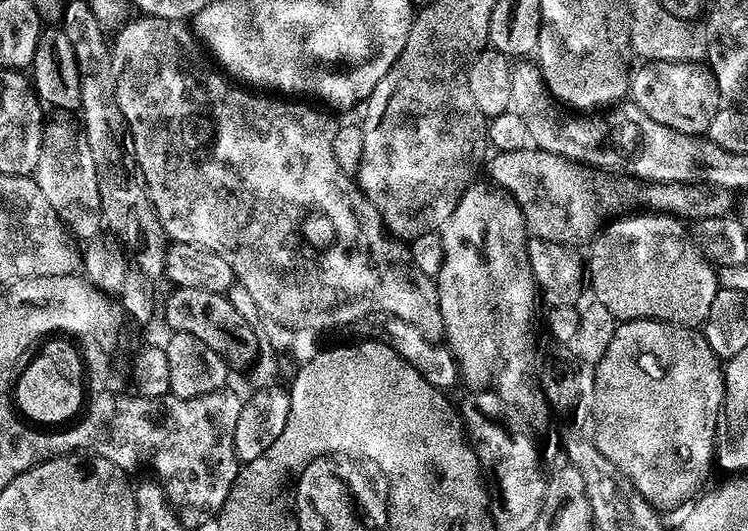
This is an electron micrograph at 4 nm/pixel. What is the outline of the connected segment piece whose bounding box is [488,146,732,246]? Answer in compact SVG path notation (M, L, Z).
M533 146L526 150L496 152L488 162L491 176L489 179L497 187L504 189L522 210L524 226L533 239L580 246L583 240L591 241L609 222L639 213L641 210L662 216L674 216L681 222L695 222L715 216L725 217L732 204L729 197L731 195L724 188L678 182L654 184L638 180L634 176L606 172L603 168L591 168L588 164L577 164L564 156L561 160L556 160L557 156L558 154Z

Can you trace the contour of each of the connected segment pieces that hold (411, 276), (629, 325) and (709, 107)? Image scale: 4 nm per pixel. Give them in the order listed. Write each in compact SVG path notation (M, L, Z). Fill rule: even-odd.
M141 15L138 19L140 20L134 18L125 23L119 29L120 37L117 38L116 44L114 40L115 55L117 57L125 56L128 59L124 68L122 64L116 77L116 97L124 120L128 123L130 151L136 157L138 166L146 178L150 202L162 222L165 237L171 243L188 243L190 246L210 251L211 254L221 255L223 261L232 269L235 283L246 286L247 293L254 298L254 303L264 315L264 319L273 319L278 326L291 328L296 334L324 332L327 328L336 328L339 324L346 323L347 320L360 320L363 316L384 312L380 314L397 316L402 322L408 322L410 326L414 326L414 330L418 330L418 334L422 334L422 338L433 342L443 341L444 323L442 322L442 310L438 306L438 290L435 279L422 274L422 270L418 270L418 266L414 266L408 253L408 244L389 235L384 224L380 221L379 214L374 210L374 206L360 191L357 181L353 177L347 176L342 170L338 170L338 162L334 158L334 150L332 149L334 134L338 127L337 121L332 121L327 116L327 114L329 115L327 111L308 102L292 104L296 102L288 98L273 98L268 94L251 96L248 93L251 91L248 90L232 92L231 86L233 87L233 85L223 75L216 76L217 69L214 67L213 61L206 55L200 41L183 23L146 15Z
M625 320L617 323L614 338L610 341L606 354L602 354L600 361L594 365L594 372L596 372L596 377L592 380L590 399L594 406L594 418L596 419L596 446L602 454L602 458L606 458L609 464L632 485L645 505L664 514L671 508L681 507L680 509L683 509L709 483L709 481L707 482L708 471L714 468L718 425L721 423L724 407L724 374L721 357L716 356L714 350L710 350L703 331L682 328L678 324L663 324L660 320Z
M650 60L639 66L641 68L637 72L635 69L630 76L630 100L642 114L650 114L654 122L662 122L662 126L670 126L670 130L682 130L682 134L707 133L710 118L714 118L722 106L719 84L707 63Z

